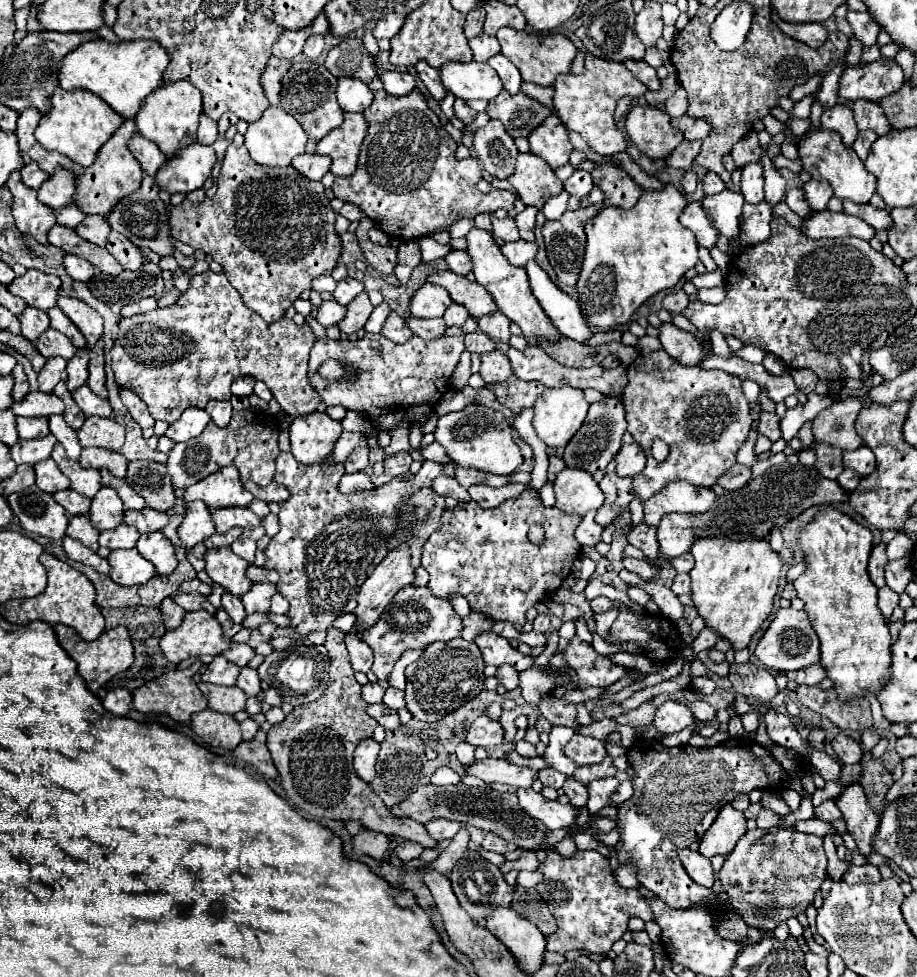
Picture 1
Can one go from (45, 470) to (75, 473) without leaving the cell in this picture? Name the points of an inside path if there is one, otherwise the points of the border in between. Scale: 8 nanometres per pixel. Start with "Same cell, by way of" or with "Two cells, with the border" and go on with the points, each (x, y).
Two cells, with the border (51, 458), (56, 462), (56, 465), (60, 468), (60, 471), (64, 473), (64, 475), (70, 480), (70, 488)

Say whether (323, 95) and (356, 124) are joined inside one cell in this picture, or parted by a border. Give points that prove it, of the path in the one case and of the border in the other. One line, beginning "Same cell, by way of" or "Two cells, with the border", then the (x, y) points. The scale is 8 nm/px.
Two cells, with the border (316, 152), (316, 145), (330, 131), (333, 131), (334, 129), (337, 129), (338, 127), (340, 127), (340, 125), (342, 125), (344, 120), (344, 112)

